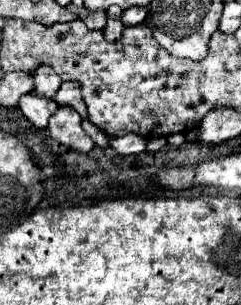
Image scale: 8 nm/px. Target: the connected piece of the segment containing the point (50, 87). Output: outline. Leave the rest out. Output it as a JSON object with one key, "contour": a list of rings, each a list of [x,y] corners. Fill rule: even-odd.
{"contour":[[[43,65],[43,67],[39,67],[39,69],[33,73],[33,77],[35,77],[33,93],[35,93],[35,95],[41,95],[41,97],[47,97],[47,99],[53,99],[55,93],[59,91],[59,85],[61,85],[59,75],[57,75],[51,67]]]}

